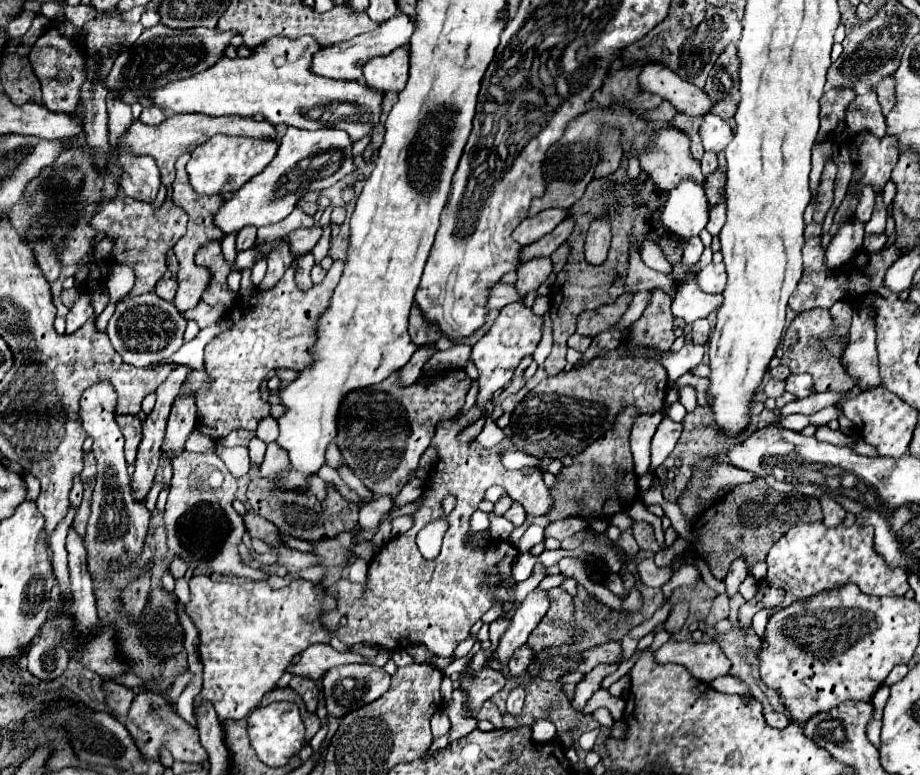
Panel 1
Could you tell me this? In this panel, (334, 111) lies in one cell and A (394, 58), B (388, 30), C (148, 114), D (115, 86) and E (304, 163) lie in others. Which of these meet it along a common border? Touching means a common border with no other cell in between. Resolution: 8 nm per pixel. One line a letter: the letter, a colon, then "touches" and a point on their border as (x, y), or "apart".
A: touches (372, 87)
B: touches (326, 76)
C: touches (160, 108)
D: touches (185, 77)
E: touches (322, 128)

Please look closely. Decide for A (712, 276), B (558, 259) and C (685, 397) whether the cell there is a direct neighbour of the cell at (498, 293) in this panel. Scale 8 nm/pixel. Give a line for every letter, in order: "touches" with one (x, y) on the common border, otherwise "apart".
A: apart
B: apart
C: apart

